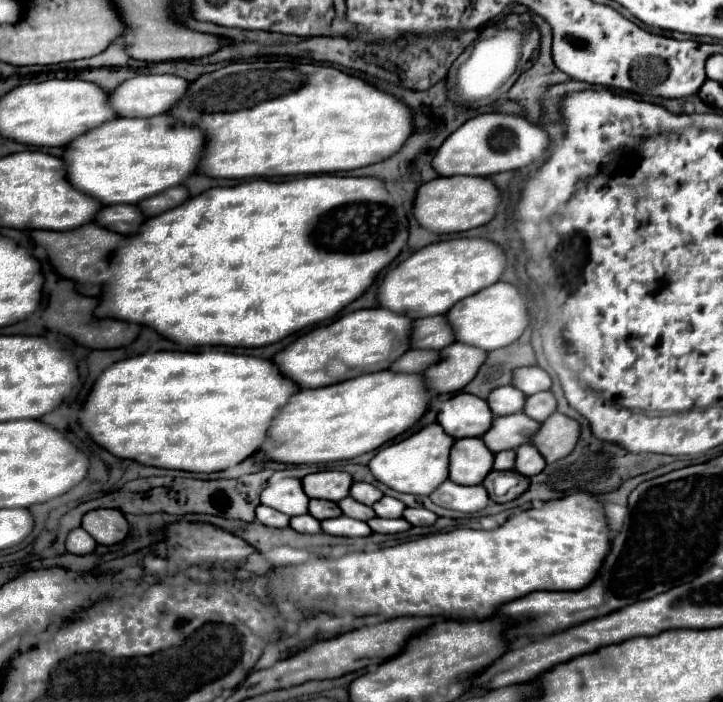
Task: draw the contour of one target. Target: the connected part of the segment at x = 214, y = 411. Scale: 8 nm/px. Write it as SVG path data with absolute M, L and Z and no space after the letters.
M216 350L206 351L205 353L180 353L180 351L156 351L156 353L144 353L138 357L122 359L108 367L94 383L92 391L88 393L84 405L78 411L78 423L80 429L90 435L94 443L98 443L102 449L110 451L112 455L120 459L132 459L140 465L152 465L152 467L162 467L162 469L182 469L182 471L194 471L194 473L212 473L212 471L222 471L234 463L240 463L254 451L258 451L258 445L264 437L264 431L268 429L272 417L276 415L278 407L282 407L294 393L298 391L298 385L286 379L284 375L278 373L272 361L260 359L251 355L232 355Z

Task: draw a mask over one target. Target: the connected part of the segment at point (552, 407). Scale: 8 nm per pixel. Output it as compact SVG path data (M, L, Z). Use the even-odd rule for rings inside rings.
M540 391L540 393L534 393L534 395L530 395L528 399L526 399L526 403L524 403L524 413L530 417L530 419L534 419L534 421L538 421L538 423L542 423L548 415L552 415L556 411L556 399L554 399L554 395L550 393L550 391Z

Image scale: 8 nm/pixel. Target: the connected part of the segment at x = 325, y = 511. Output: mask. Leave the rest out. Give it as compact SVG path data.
M310 499L310 507L308 507L308 513L314 515L318 521L324 521L324 519L332 519L332 517L340 517L342 511L336 503L330 503L330 501L322 501L322 499Z

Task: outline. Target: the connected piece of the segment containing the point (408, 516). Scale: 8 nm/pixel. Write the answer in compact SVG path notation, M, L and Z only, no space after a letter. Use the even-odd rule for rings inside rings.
M406 509L404 515L402 515L410 525L432 525L436 521L436 515L428 509Z

